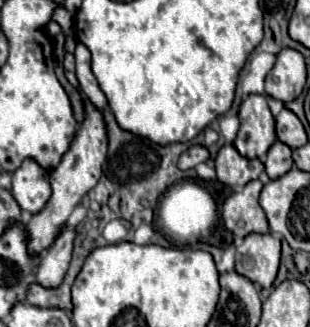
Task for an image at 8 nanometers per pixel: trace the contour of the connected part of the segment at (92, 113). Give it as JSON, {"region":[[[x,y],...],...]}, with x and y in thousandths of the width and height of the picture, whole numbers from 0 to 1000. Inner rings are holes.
{"region":[[[274,315],[274,370],[248,394],[248,419],[229,437],[229,456],[210,468],[190,511],[165,529],[165,572],[171,596],[158,621],[139,633],[139,645],[113,651],[87,682],[87,774],[100,786],[126,786],[152,755],[171,749],[184,719],[216,688],[216,670],[229,645],[261,621],[261,609],[313,566],[313,547],[326,541],[326,505],[339,492],[345,462],[345,413],[339,413],[339,376],[326,358],[326,339],[313,339],[294,315]]]}

